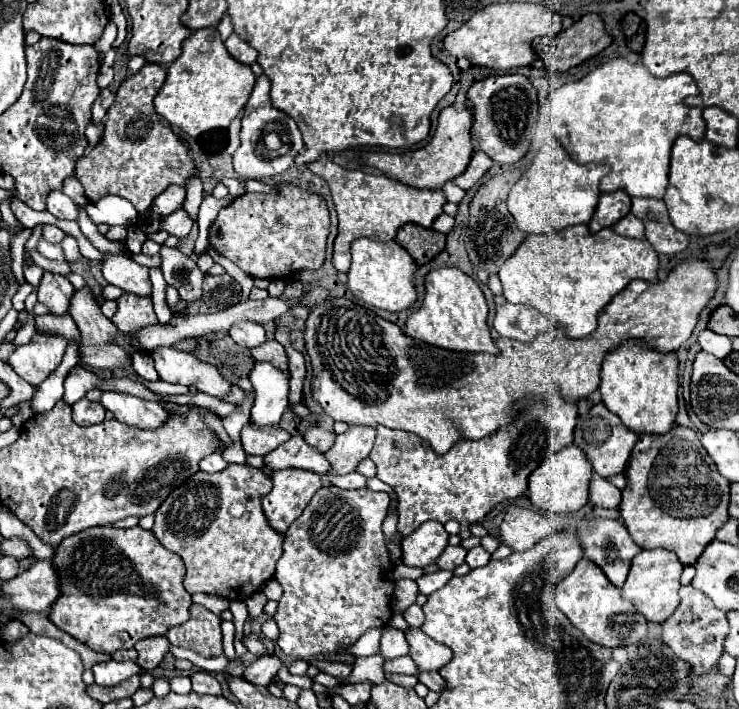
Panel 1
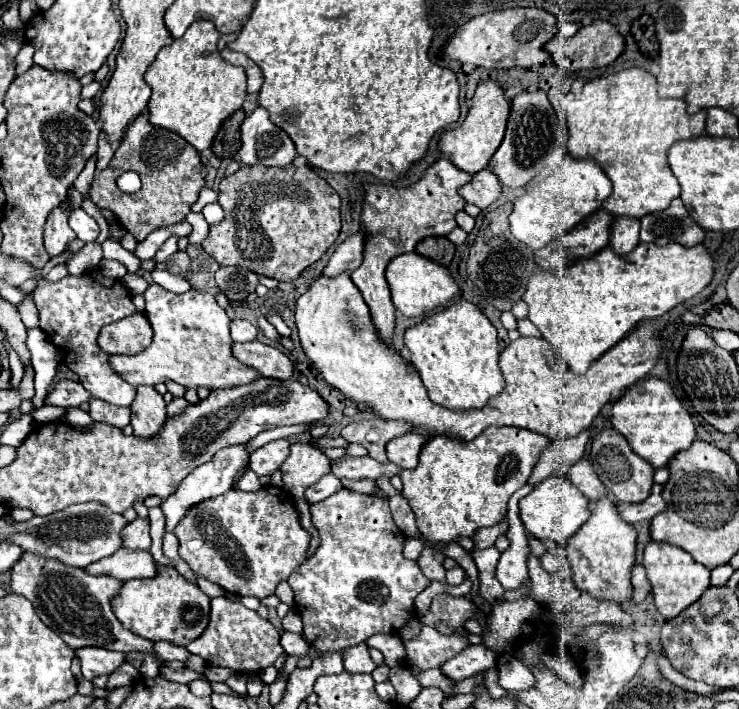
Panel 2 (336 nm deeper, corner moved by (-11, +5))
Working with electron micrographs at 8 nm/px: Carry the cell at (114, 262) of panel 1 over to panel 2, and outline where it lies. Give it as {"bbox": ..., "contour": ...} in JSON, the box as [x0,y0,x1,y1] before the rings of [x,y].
{"bbox":[232,340,292,380],"contour":[[[258,340],[252,342],[234,342],[232,344],[232,354],[246,366],[254,368],[260,372],[264,378],[280,378],[288,380],[292,376],[292,362],[290,358],[276,346],[262,344]]]}

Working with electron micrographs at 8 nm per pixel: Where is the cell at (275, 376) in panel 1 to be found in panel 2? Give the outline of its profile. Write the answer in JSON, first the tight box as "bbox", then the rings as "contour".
{"bbox":[162,444,250,532],"contour":[[[236,444],[232,448],[224,448],[220,452],[216,452],[216,456],[202,464],[200,468],[196,468],[188,480],[184,480],[184,484],[180,484],[180,488],[168,496],[166,500],[162,500],[162,510],[166,514],[166,532],[172,532],[174,526],[182,520],[182,516],[186,514],[186,510],[202,500],[208,500],[208,498],[214,498],[214,496],[220,496],[224,492],[228,492],[234,484],[234,478],[236,474],[248,466],[248,460],[250,460],[250,450],[248,450],[248,444]]]}

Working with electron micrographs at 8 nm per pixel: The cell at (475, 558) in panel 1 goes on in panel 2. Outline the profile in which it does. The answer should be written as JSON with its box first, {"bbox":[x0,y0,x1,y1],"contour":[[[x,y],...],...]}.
{"bbox":[496,484,532,590],"contour":[[[530,484],[522,486],[520,490],[516,490],[510,496],[508,502],[508,540],[510,546],[506,552],[500,554],[500,562],[496,568],[496,576],[500,580],[500,584],[506,590],[514,590],[520,584],[524,584],[524,580],[528,578],[528,568],[526,568],[526,556],[528,556],[528,540],[526,540],[526,532],[524,532],[524,524],[520,520],[520,510],[518,510],[518,502],[520,498],[524,498],[528,492],[532,490]]]}

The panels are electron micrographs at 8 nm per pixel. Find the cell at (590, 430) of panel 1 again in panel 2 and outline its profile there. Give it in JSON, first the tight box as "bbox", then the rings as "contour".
{"bbox":[590,428,654,502],"contour":[[[606,428],[594,438],[592,450],[590,450],[590,462],[594,466],[594,472],[602,480],[602,484],[614,496],[614,500],[642,502],[650,494],[650,488],[654,484],[652,482],[652,476],[654,476],[652,464],[648,464],[640,456],[636,456],[636,452],[632,452],[632,446],[624,440],[624,436],[618,436],[618,432],[614,428]]]}

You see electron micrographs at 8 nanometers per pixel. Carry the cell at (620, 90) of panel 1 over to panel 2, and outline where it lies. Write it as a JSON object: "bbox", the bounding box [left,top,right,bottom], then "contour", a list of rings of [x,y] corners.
{"bbox":[562,68,706,218],"contour":[[[626,68],[616,74],[590,80],[578,94],[568,92],[562,98],[562,104],[566,108],[568,122],[568,154],[574,158],[592,156],[598,164],[602,164],[602,170],[614,184],[612,194],[602,204],[604,210],[608,210],[614,216],[642,218],[644,214],[668,208],[668,204],[680,196],[680,184],[672,170],[668,170],[668,148],[680,138],[694,138],[704,134],[706,110],[688,114],[686,100],[660,98],[656,92],[656,78],[644,68]]]}

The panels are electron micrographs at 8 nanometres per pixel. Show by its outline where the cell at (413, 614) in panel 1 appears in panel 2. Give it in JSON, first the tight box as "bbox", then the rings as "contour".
{"bbox":[406,626,468,670],"contour":[[[424,626],[420,632],[420,638],[416,638],[408,644],[406,664],[408,664],[408,668],[418,666],[420,670],[438,668],[442,662],[456,656],[458,650],[464,650],[466,646],[468,646],[468,642],[464,638],[460,638],[460,648],[458,648],[456,638],[442,636],[432,626]]]}

